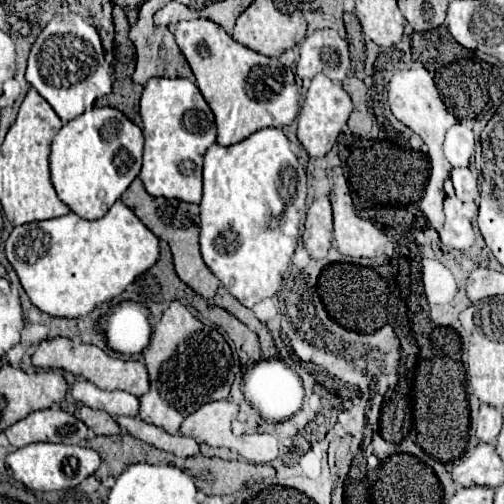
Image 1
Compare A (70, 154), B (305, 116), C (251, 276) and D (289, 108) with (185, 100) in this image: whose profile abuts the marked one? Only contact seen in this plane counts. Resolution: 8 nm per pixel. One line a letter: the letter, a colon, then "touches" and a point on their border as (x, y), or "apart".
A: touches (142, 153)
B: apart
C: touches (202, 165)
D: touches (210, 110)

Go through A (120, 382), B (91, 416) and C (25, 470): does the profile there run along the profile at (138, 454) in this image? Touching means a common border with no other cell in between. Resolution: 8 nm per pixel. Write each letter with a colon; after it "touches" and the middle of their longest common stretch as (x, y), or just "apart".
A: apart
B: touches (105, 435)
C: touches (91, 448)

